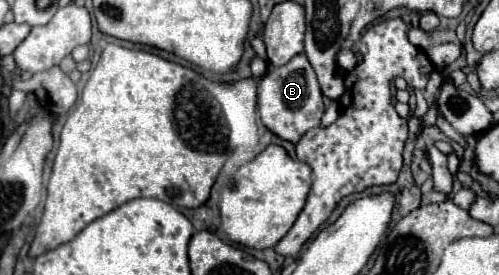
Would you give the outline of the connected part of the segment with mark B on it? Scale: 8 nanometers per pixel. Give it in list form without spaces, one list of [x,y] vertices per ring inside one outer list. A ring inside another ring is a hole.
[[[305,53],[295,55],[289,63],[281,65],[281,67],[273,67],[271,73],[259,81],[261,121],[269,131],[279,135],[281,139],[297,143],[303,133],[321,125],[323,111],[325,111],[323,93],[319,89],[317,75],[315,75],[309,59],[305,57]]]

